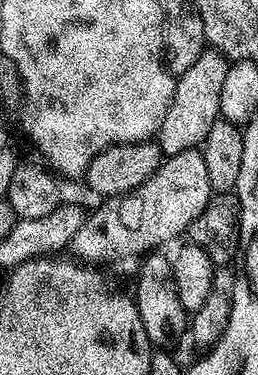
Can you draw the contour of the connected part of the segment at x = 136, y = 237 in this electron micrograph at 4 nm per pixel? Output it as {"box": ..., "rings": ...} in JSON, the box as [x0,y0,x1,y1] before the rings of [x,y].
{"box":[70,149,212,264],"rings":[[[202,149],[170,155],[157,173],[145,180],[145,184],[127,194],[100,201],[103,203],[84,217],[70,249],[76,250],[74,253],[87,264],[119,262],[122,258],[138,259],[156,248],[163,248],[178,234],[179,237],[186,235],[189,224],[201,216],[212,197],[209,168],[205,166]]]}

